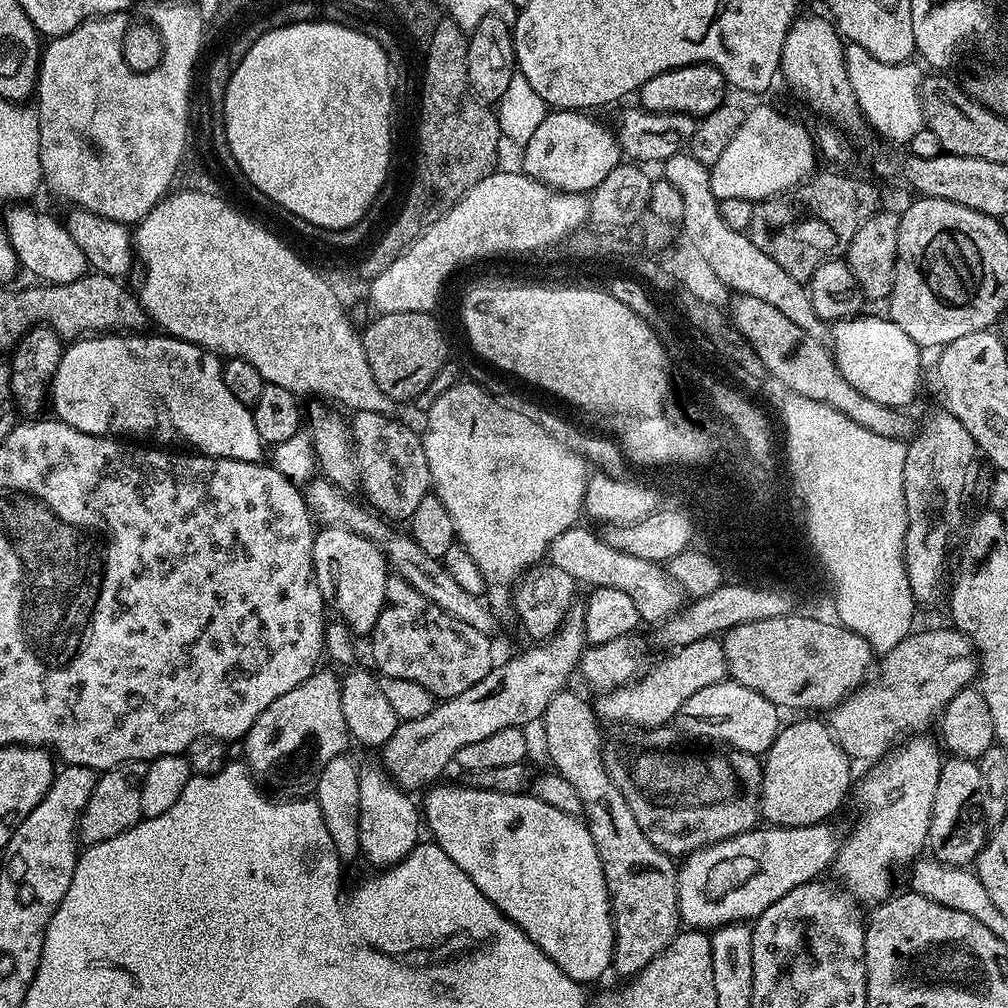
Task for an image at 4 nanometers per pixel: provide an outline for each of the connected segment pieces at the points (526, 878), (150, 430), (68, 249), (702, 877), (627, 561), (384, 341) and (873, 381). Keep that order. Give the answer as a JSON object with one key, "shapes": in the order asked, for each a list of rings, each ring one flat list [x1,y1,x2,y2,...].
{"shapes":[[[437,783,423,793,422,816,427,831,428,828,432,831,431,839,450,854,454,866,458,866,458,870,462,870,462,874,466,874,466,878,498,906,503,916,518,925,526,938,538,946,541,957,554,962,562,974,588,986,591,980,609,971,614,950,612,903,600,855,587,823,542,802,535,794,502,794,478,786,458,788,444,783]],[[89,334,83,337,82,342,72,342,67,345,66,351,62,354,62,358,60,359,60,369,56,371,52,375,52,386,50,389,50,408,52,404,52,408,55,415,63,424,69,424,71,428,74,430,78,430,79,432,85,432,86,434,94,434,95,436,110,436,113,438,120,437,128,437,128,438,136,438,132,436,153,436,156,440,173,440,176,444,184,444,188,440,188,444,193,453,202,455,202,456,231,456,235,459,241,460,242,462,257,462,261,459,260,451,262,451,262,445,260,439,258,438,258,430,252,424,251,415,246,414,246,406,242,402,238,402,234,398,234,394,230,394,226,390,226,386,222,383,222,364,219,359,214,358,213,353,200,351,197,349,195,344,186,344,176,339,174,336,170,336,167,334,156,334,160,336,144,336,148,334]],[[12,206,7,209,2,220,2,226,8,231,8,241,16,255,16,263,21,269,24,268,32,276,37,276,37,281,45,284,65,284,66,282,74,282,78,278,89,275,88,259,86,254,82,254,78,242,74,242,74,238,70,238,67,227,63,223,60,224,48,212,35,212,32,208,24,208,28,206]],[[825,822,797,828,757,826,689,852,676,873,676,901,681,921,692,930,715,930,724,924,755,921,767,908,774,906,782,894,794,890,794,886,808,884,825,875,824,870,835,861,838,851,838,835,830,825]],[[577,526,570,530,562,530,562,534,558,534,558,538,554,538,554,542,548,548,547,559,554,566,566,570,566,574,570,574,570,578,576,580,577,585,591,586,592,588,613,588,614,590,623,590,634,602,634,606,638,606,638,614,641,621,663,622,670,616,677,615,685,607,686,593,667,571,657,561,647,560,646,558,638,558,626,554,622,550,612,547,607,539,595,536,588,528]],[[411,312,380,314,375,318,377,320,362,332,374,382,378,382,378,390,382,390,382,394,386,394,394,402,415,401,416,396,422,394,426,386,430,386,434,374,442,370,444,362,450,356,444,332,435,320,437,317,431,312]],[[858,314,853,318,835,321,830,328,832,359,835,360,842,378,858,394,878,402,887,408,907,409,920,392,921,348,914,338,902,330,892,319]]]}

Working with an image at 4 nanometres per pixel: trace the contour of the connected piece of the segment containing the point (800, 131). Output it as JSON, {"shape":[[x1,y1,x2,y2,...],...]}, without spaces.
{"shape":[[756,104,744,113,738,134,730,138,728,152,711,164,710,190,719,201,746,198,750,201,777,196,788,188,803,184,817,171,818,144,804,124,779,112,772,104]]}

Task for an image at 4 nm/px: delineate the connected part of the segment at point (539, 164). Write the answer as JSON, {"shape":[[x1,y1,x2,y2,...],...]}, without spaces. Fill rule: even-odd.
{"shape":[[552,110,545,116,542,126,534,130,530,142,522,145,526,176,541,180,550,188,559,192,583,192,590,194,622,163,622,153,617,133,611,127,599,124,595,115,584,110]]}

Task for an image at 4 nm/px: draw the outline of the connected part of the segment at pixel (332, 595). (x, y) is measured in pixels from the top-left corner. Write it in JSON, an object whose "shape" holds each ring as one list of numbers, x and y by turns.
{"shape":[[321,527,314,538,312,569,325,605,340,615,337,617,349,632,367,637,384,609,386,582,390,575,381,545,345,528]]}

